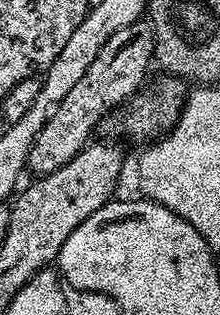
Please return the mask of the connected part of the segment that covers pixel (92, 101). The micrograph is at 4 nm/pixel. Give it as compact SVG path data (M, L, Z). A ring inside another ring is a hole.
M138 19L127 23L127 27L119 27L107 43L103 43L103 51L95 55L95 63L87 67L83 79L63 95L63 99L53 108L53 113L47 119L39 135L33 138L33 146L29 152L28 168L34 169L34 174L44 175L63 167L79 151L90 144L97 124L109 112L120 110L142 88L145 72L155 61L155 42L153 27L148 20Z

